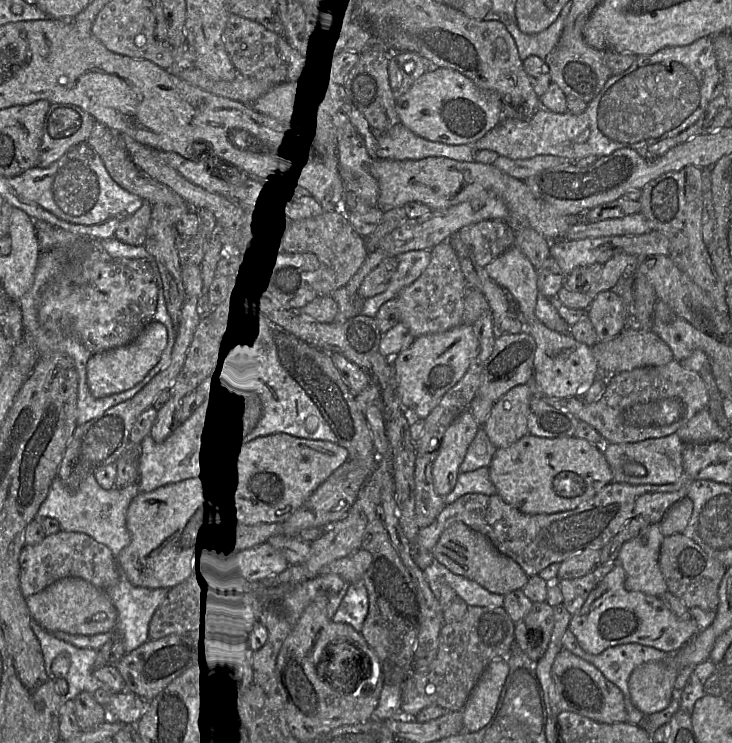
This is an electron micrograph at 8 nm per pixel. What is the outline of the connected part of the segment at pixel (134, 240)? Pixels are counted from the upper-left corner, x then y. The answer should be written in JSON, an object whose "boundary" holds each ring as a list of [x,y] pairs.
{"boundary":[[[144,201],[141,207],[118,225],[114,238],[133,246],[144,245],[151,220],[152,204]]]}

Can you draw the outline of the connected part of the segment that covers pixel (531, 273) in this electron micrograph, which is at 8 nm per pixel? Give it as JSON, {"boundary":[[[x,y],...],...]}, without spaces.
{"boundary":[[[515,246],[484,267],[487,275],[513,296],[524,321],[536,320],[538,269]]]}

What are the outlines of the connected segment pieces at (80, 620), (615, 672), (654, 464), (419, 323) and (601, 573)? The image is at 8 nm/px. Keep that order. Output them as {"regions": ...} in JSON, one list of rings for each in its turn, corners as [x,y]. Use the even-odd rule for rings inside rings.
{"regions":[[[[74,576],[61,578],[42,591],[25,598],[32,618],[49,633],[57,631],[78,635],[110,632],[117,622],[117,610],[105,590]]],[[[568,628],[563,636],[563,649],[593,665],[608,681],[620,689],[624,697],[625,707],[628,714],[628,722],[633,725],[638,725],[646,716],[635,707],[631,700],[628,681],[632,671],[644,663],[662,661],[671,655],[671,653],[666,653],[656,648],[644,646],[638,643],[627,643],[609,647],[598,655],[592,655],[585,652],[580,647],[577,639]]],[[[675,433],[663,438],[647,439],[636,443],[604,443],[603,453],[612,471],[615,483],[631,485],[666,485],[677,483],[684,474],[682,465],[682,450],[684,443]],[[632,460],[645,466],[646,475],[643,477],[628,476],[623,471],[623,463]]],[[[442,242],[431,250],[430,264],[421,276],[405,287],[395,298],[400,322],[417,338],[426,334],[445,332],[462,324],[466,280],[457,254],[449,242]]],[[[615,563],[598,564],[580,578],[557,581],[563,596],[562,604],[572,616],[579,612],[589,593],[613,569],[614,565]]]]}

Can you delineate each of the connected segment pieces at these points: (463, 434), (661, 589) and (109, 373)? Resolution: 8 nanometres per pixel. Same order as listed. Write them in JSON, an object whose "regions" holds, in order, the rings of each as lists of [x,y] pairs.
{"regions":[[[[470,408],[458,415],[447,428],[432,464],[434,488],[439,496],[445,498],[454,489],[459,467],[480,428]]],[[[651,523],[638,536],[622,545],[615,563],[625,570],[626,590],[656,597],[668,591],[659,567],[660,547],[664,538],[660,523]]],[[[153,321],[132,343],[92,354],[87,363],[87,384],[91,394],[96,398],[102,398],[126,391],[135,386],[159,362],[167,345],[167,338],[165,325]]]]}

